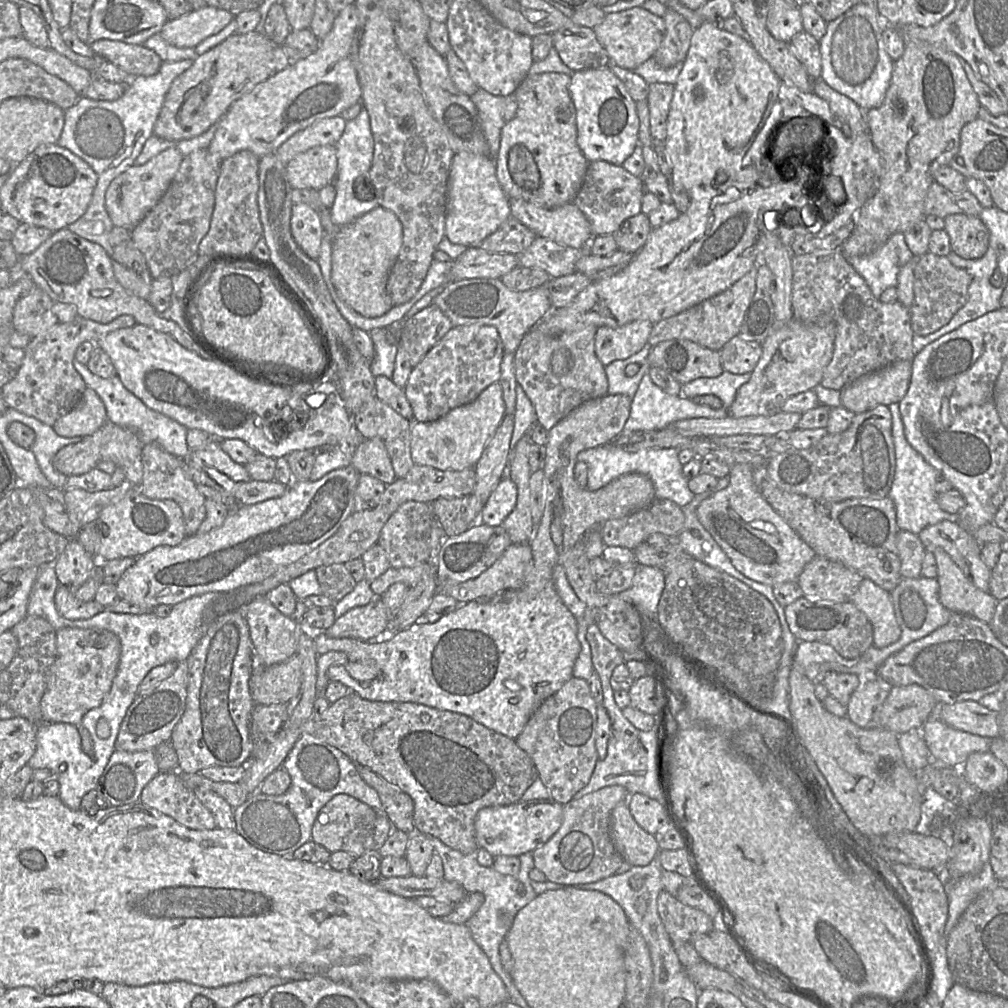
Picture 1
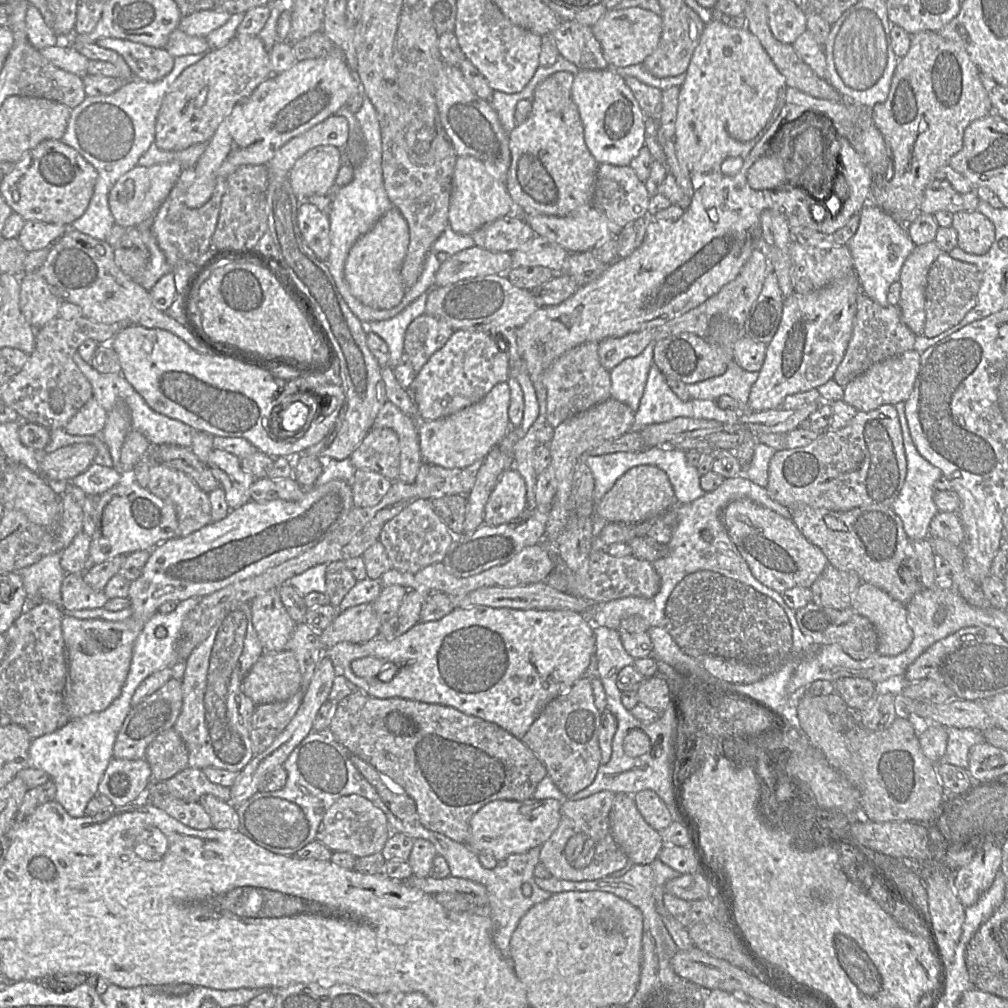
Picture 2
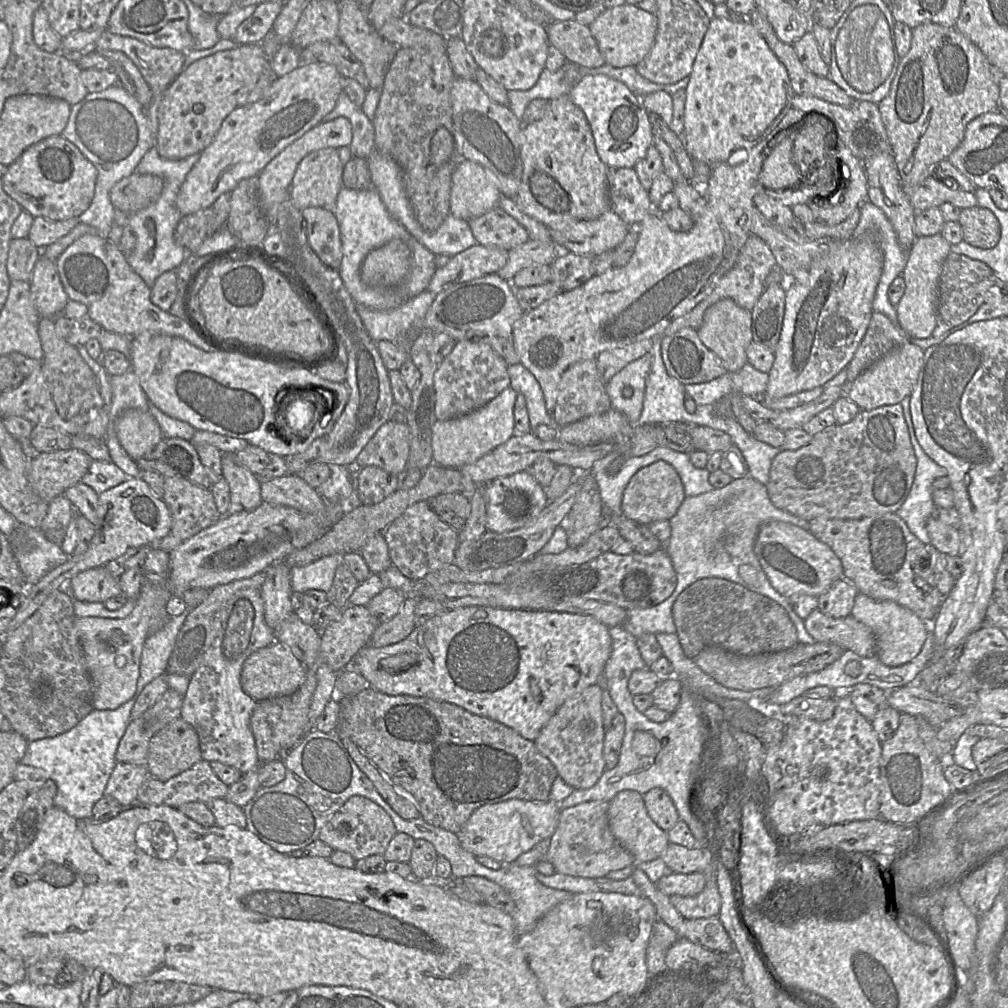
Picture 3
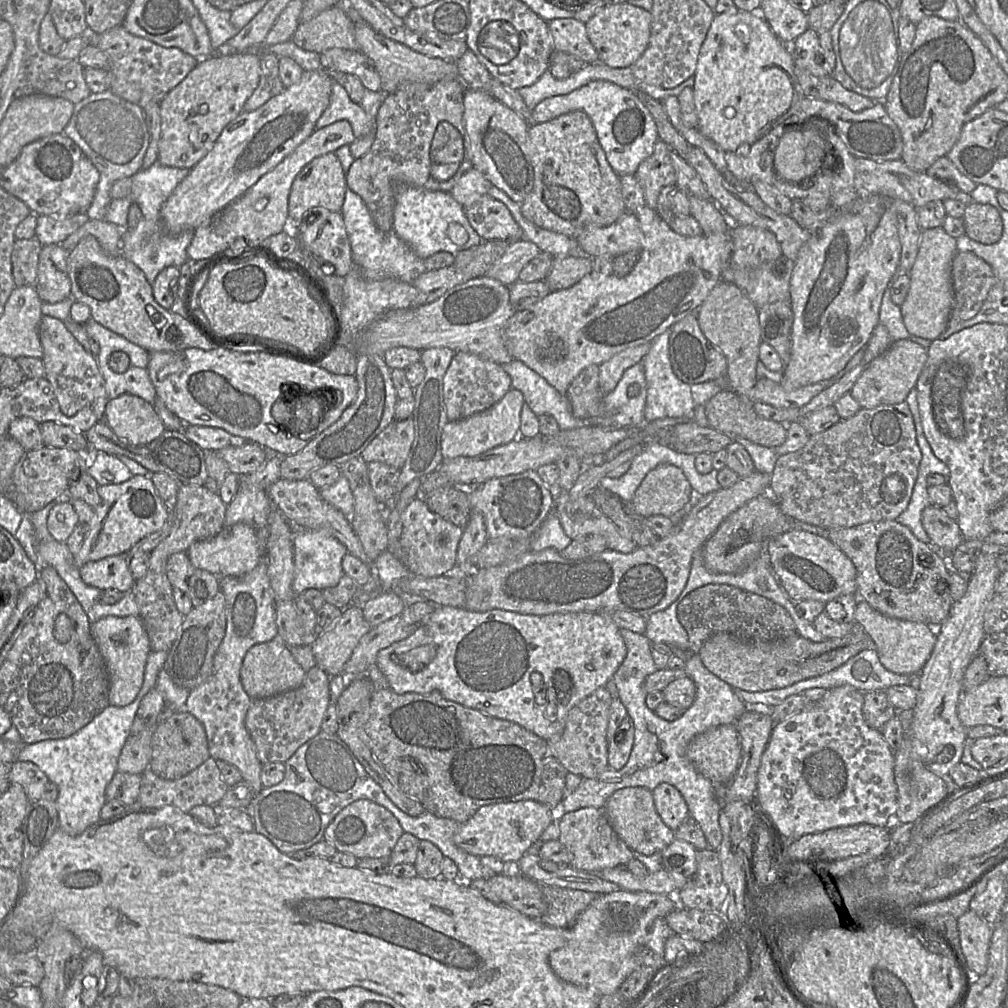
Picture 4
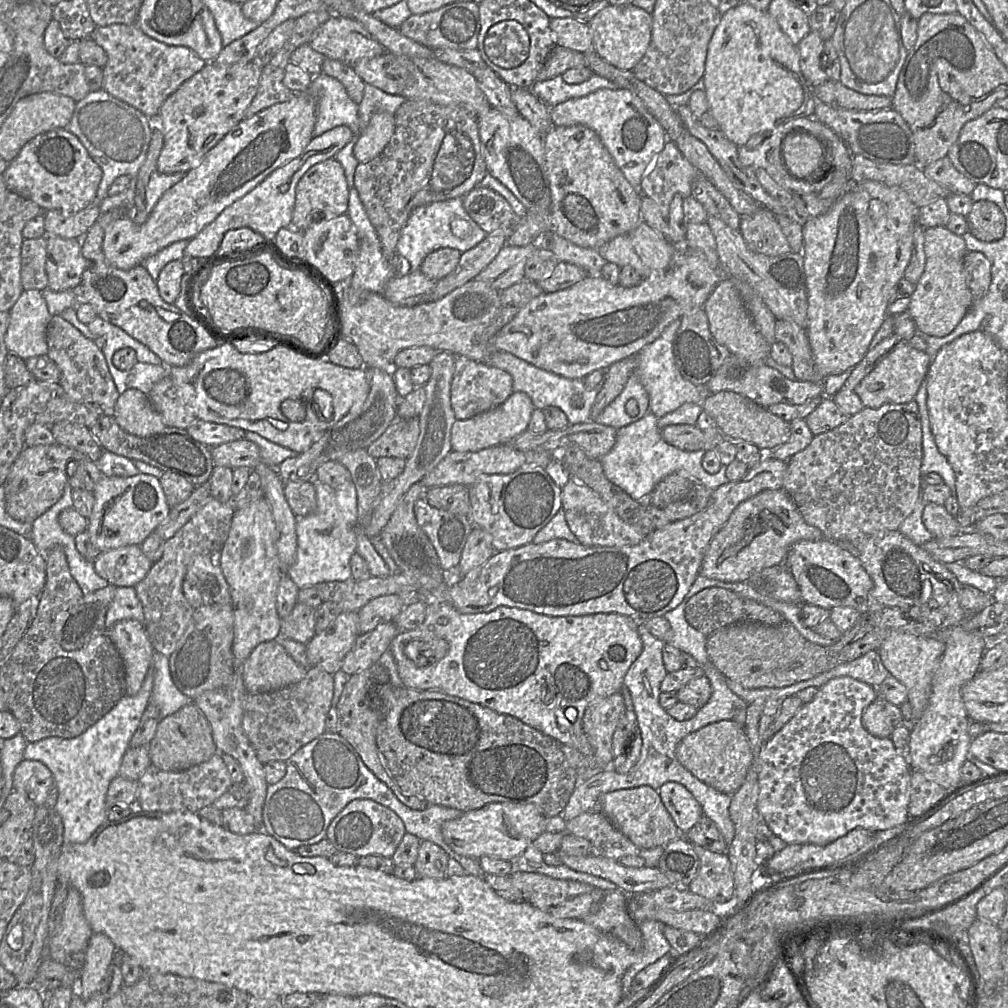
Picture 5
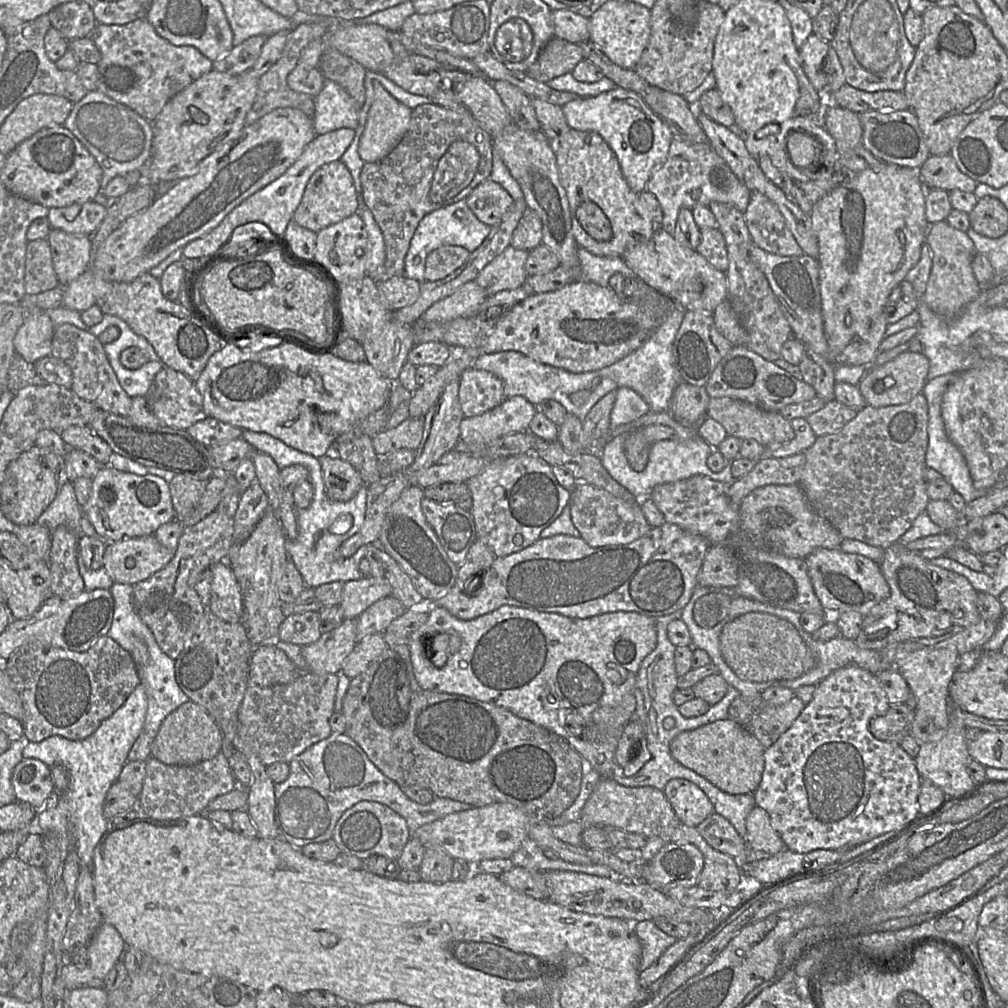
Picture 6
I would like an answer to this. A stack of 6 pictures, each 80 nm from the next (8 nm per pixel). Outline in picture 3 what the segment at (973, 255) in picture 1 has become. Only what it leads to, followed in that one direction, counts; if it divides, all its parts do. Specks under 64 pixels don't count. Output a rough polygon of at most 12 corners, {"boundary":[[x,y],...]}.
{"boundary":[[973,206],[961,209],[962,241],[994,248],[1000,224],[994,213]]}

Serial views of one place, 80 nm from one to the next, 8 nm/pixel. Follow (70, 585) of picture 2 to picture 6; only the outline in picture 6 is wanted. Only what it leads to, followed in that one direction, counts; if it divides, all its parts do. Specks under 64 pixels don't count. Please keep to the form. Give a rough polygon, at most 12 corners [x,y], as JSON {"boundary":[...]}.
{"boundary":[[154,534],[107,544],[102,568],[134,586],[166,566],[175,550]]}

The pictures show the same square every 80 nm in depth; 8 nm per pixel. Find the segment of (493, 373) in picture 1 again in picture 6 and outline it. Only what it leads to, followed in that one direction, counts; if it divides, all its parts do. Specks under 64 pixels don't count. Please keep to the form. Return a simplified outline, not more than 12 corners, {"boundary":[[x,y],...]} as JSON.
{"boundary":[[474,367],[460,375],[465,418],[506,400],[501,379]]}

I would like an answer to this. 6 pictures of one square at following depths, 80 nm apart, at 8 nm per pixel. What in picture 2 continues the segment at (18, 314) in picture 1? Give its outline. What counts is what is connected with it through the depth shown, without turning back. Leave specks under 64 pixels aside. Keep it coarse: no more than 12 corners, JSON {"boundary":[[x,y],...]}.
{"boundary":[[38,271],[20,279],[20,309],[34,329],[59,317],[61,300]]}

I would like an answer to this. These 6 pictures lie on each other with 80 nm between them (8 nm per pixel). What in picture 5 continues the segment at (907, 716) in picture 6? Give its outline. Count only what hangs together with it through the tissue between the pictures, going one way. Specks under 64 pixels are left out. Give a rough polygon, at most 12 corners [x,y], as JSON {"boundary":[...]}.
{"boundary":[[879,696],[863,714],[865,729],[890,738],[905,723],[900,706]]}

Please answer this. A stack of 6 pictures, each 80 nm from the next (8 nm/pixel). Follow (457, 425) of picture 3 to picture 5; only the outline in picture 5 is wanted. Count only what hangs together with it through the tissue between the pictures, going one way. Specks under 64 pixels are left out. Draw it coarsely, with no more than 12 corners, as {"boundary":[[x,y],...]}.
{"boundary":[[524,392],[451,429],[452,451],[475,452],[527,431]]}

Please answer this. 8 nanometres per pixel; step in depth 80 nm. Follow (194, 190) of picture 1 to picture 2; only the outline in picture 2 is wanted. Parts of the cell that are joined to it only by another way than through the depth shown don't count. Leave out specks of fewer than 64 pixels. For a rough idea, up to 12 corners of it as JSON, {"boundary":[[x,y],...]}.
{"boundary":[[194,168],[183,169],[151,219],[172,271],[211,249],[225,182],[203,206],[184,197]]}

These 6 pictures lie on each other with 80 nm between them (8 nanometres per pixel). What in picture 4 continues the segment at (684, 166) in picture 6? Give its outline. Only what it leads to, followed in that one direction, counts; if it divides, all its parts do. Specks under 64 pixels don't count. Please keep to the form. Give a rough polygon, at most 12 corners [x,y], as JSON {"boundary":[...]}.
{"boundary":[[658,140],[635,177],[655,210],[662,189],[677,181],[668,144]]}

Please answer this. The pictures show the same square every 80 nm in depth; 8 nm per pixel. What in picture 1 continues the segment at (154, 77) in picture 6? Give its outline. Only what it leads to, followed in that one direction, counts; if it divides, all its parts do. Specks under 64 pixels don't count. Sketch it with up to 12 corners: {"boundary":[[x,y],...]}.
{"boundary":[[89,43],[95,56],[131,77],[152,76],[163,63],[144,45]]}

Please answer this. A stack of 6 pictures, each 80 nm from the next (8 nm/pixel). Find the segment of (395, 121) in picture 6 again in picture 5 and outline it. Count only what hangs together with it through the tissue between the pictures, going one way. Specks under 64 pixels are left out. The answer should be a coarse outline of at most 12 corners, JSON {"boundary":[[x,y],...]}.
{"boundary":[[377,111],[353,153],[359,163],[379,156],[395,130],[394,115]]}

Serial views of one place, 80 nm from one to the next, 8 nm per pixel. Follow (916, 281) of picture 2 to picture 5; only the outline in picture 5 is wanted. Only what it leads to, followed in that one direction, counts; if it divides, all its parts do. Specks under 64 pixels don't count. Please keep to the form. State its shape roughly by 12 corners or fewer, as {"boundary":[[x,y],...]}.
{"boundary":[[924,230],[925,269],[907,312],[944,337],[973,305],[962,236]]}

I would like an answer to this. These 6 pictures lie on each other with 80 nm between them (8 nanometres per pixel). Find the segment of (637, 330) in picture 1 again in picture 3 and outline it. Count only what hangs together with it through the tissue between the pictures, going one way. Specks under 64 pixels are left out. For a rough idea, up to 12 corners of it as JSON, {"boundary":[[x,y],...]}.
{"boundary":[[654,338],[602,351],[598,373],[607,384],[626,365],[647,354]]}

